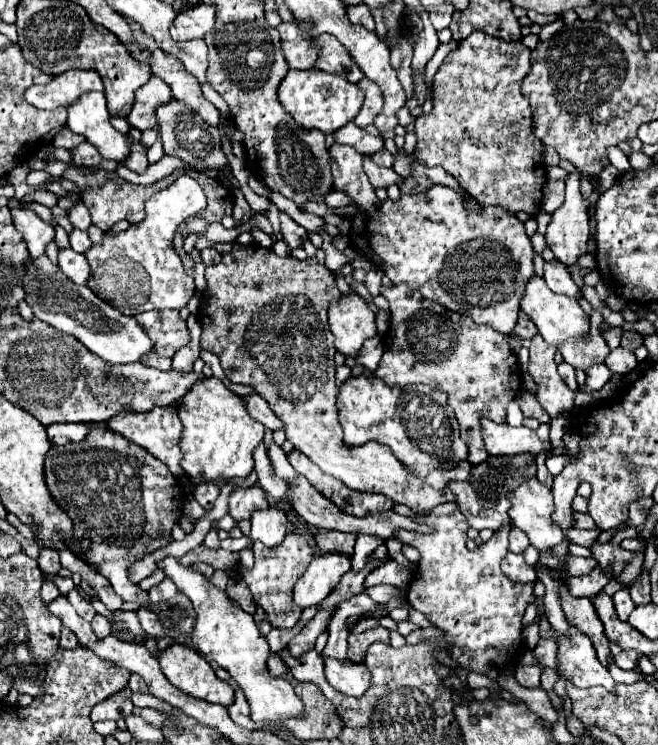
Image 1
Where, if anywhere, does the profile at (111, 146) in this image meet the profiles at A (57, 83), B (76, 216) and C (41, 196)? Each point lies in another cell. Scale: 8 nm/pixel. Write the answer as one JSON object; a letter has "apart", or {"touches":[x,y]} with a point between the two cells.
{"A":{"touches":[83,93]},"B":"apart","C":"apart"}

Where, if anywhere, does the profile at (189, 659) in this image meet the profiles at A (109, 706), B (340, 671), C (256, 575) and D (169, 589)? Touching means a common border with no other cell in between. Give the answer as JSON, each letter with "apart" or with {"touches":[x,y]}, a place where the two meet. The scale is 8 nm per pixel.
{"A":"apart","B":"apart","C":"apart","D":"apart"}

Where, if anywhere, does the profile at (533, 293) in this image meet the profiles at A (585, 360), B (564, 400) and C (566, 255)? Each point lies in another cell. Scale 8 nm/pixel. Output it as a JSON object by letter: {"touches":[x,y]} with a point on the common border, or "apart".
{"A":{"touches":[578,339]},"B":{"touches":[546,341]},"C":"apart"}

